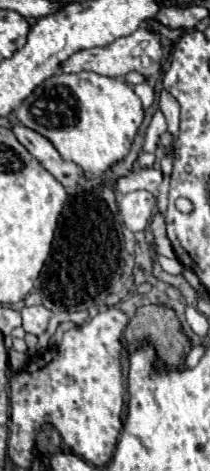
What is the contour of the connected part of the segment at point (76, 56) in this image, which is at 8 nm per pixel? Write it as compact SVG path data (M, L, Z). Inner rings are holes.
M139 27L135 33L127 35L127 37L119 37L117 41L113 41L107 47L93 47L93 49L83 49L73 53L67 61L61 63L61 71L63 73L81 73L81 71L93 71L99 75L107 75L107 77L123 77L129 71L139 71L145 77L153 79L155 73L159 73L161 65L161 41L159 35ZM155 61L157 61L157 69L155 69Z

